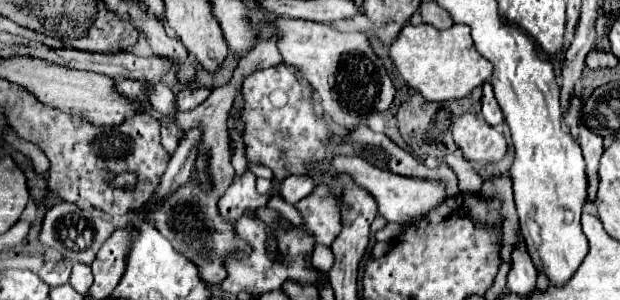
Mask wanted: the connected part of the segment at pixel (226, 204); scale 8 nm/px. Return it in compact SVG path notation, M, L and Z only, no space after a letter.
M246 168L242 176L234 176L232 186L218 200L220 216L226 222L236 222L246 212L256 212L258 208L266 206L273 189L270 189L267 194L258 194L254 182L256 182L256 176L252 174L250 168Z

